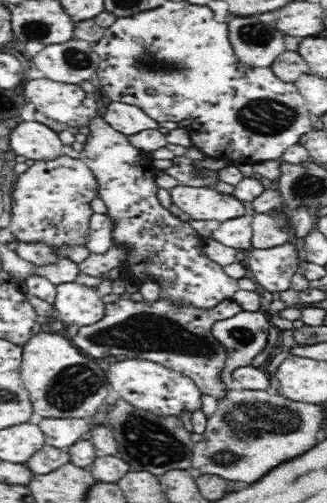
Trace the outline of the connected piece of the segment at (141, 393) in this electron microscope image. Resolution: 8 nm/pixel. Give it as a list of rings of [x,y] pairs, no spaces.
[[[137,358],[116,361],[107,367],[106,374],[109,383],[120,397],[139,409],[159,415],[178,416],[181,411],[193,412],[201,407],[201,390],[190,377],[154,361]]]

